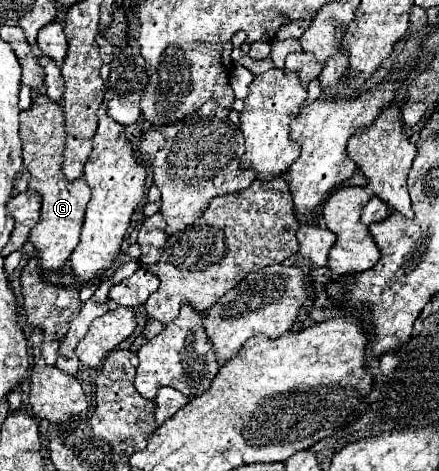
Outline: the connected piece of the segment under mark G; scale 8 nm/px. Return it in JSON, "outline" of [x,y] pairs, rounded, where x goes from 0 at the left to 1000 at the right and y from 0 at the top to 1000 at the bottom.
{"outline":[[[84,204],[71,229],[43,242],[43,255],[48,255],[43,289],[52,301],[52,344],[71,369],[66,403],[93,416],[93,467],[66,493],[62,514],[80,522],[80,539],[93,569],[107,577],[130,577],[180,518],[185,476],[198,429],[207,420],[207,403],[189,378],[153,386],[139,365],[148,276],[144,276],[144,234],[134,217],[116,217],[107,204]]]}

